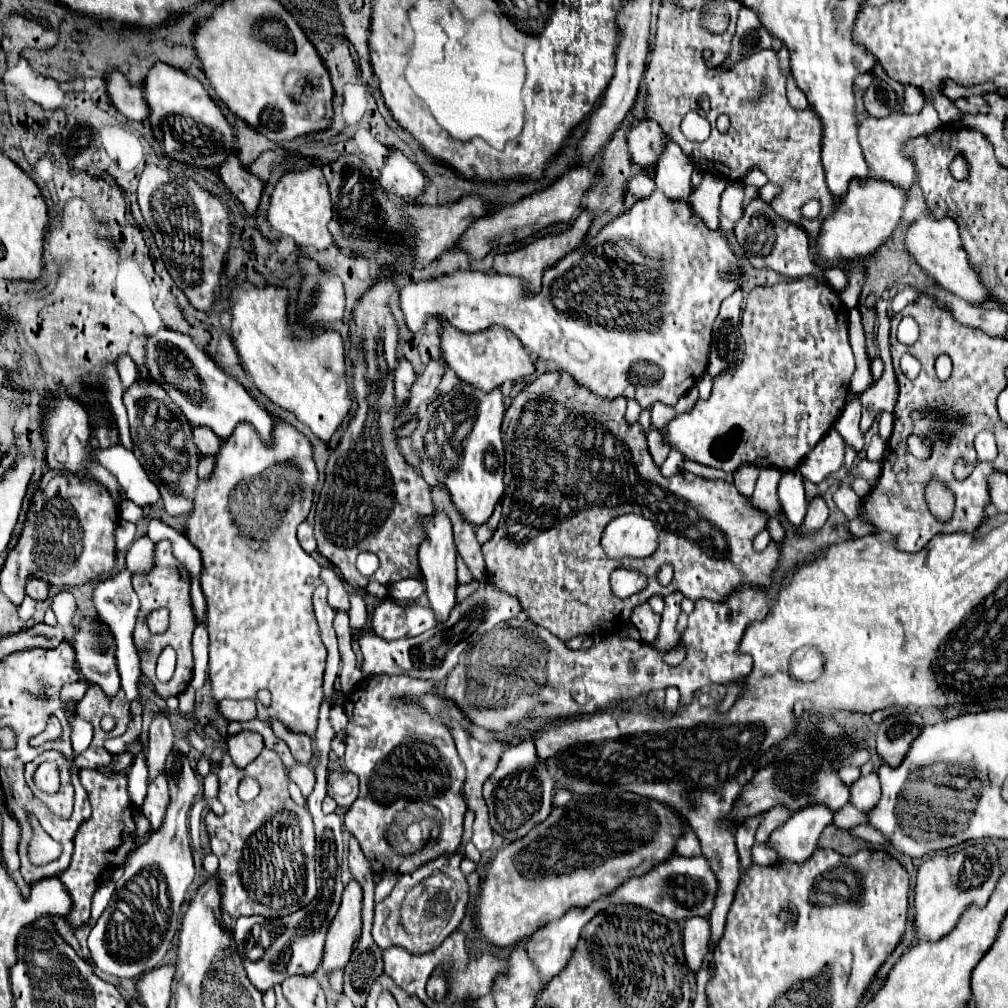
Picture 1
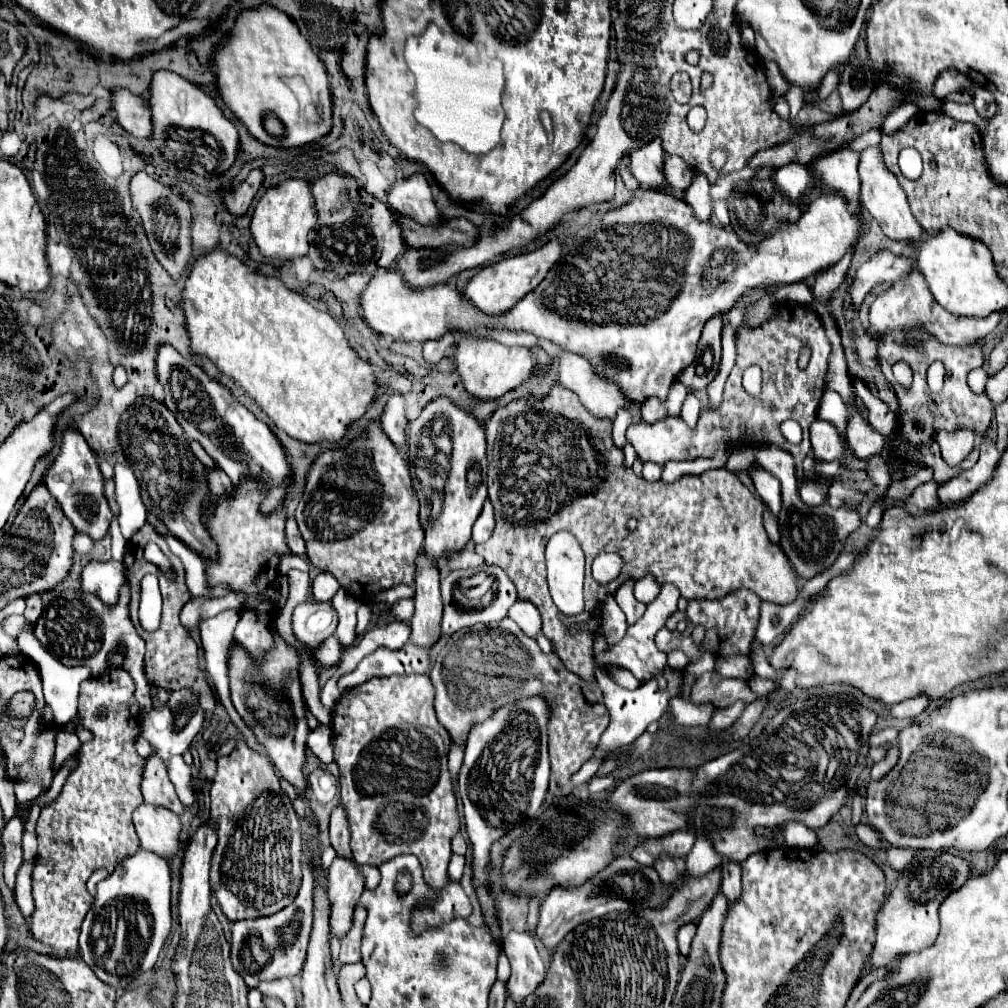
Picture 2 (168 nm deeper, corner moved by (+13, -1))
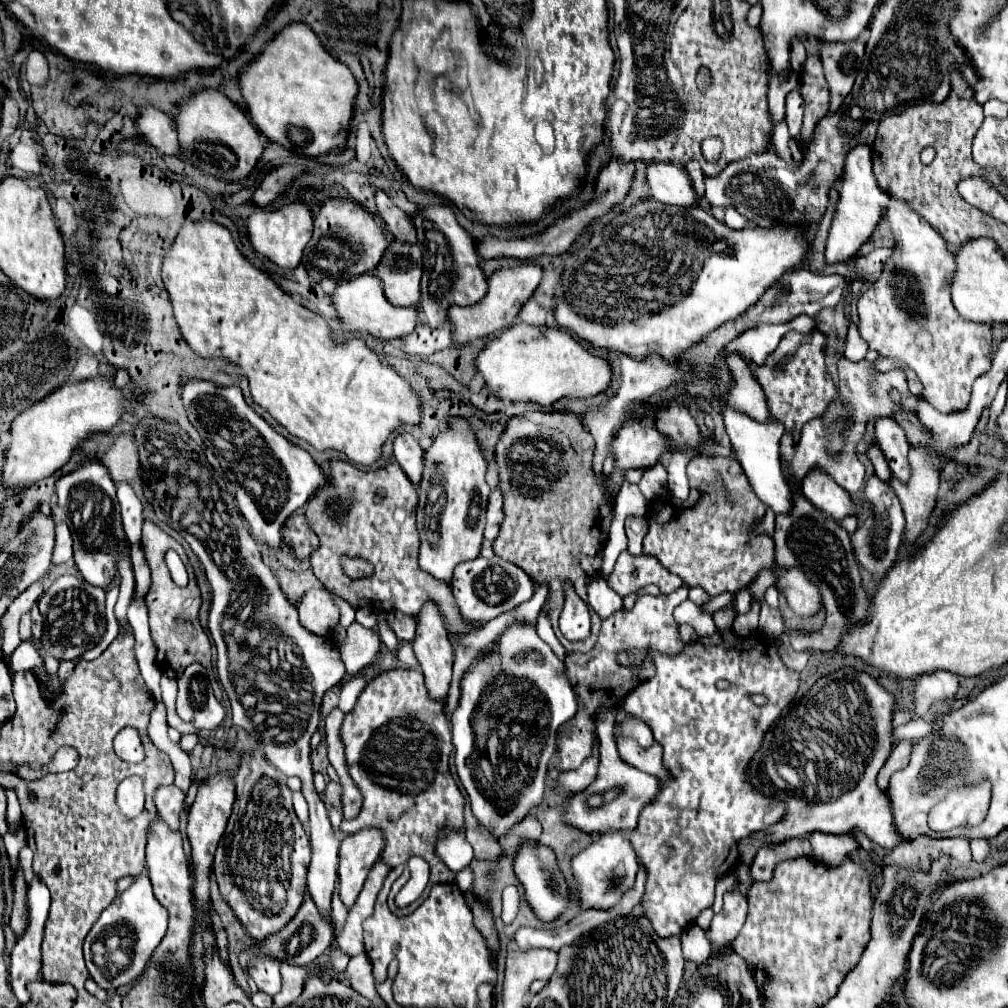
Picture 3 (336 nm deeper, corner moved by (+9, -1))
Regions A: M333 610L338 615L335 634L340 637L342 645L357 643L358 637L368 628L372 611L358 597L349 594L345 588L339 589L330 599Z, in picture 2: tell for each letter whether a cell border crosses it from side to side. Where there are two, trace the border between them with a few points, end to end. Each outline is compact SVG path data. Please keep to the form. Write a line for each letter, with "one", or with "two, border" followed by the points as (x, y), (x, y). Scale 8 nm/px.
A: two, border (363, 603), (356, 611), (357, 637)

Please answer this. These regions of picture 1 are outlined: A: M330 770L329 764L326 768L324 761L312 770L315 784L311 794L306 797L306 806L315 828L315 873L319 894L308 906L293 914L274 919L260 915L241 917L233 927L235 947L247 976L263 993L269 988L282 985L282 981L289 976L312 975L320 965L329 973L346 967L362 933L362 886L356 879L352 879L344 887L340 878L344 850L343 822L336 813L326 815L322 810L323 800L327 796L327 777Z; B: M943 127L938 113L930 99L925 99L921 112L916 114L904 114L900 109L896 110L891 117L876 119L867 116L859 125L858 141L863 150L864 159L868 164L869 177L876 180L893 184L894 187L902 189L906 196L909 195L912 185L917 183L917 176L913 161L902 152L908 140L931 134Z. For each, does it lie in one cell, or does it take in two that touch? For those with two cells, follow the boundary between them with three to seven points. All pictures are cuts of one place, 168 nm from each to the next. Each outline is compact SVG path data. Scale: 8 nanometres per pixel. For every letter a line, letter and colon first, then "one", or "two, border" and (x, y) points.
A: two, border (344, 887), (341, 892), (339, 905), (324, 938), (321, 964)
B: one

